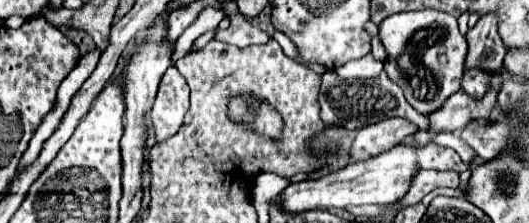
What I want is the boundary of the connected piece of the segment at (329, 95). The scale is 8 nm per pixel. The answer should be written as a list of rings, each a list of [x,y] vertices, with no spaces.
[[[325,72],[321,76],[321,90],[319,90],[319,106],[321,106],[321,120],[325,124],[341,124],[347,130],[359,130],[359,126],[367,122],[379,122],[379,118],[401,116],[415,126],[427,126],[427,118],[413,110],[405,100],[399,86],[395,86],[385,72],[379,74],[375,80],[343,80],[335,72]]]

